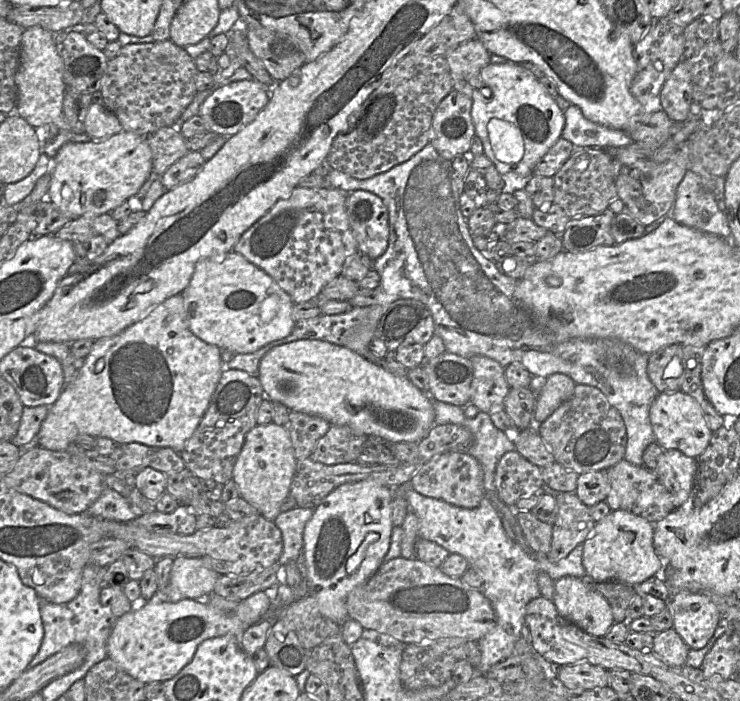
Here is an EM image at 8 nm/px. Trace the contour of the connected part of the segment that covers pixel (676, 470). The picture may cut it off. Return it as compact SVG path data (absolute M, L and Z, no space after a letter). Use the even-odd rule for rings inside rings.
M663 450L657 460L655 473L663 486L672 493L687 491L691 493L697 471L697 458L691 458L678 450Z

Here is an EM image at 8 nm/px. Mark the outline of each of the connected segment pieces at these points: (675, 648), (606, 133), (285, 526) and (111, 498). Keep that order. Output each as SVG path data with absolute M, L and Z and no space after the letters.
M673 628L654 633L652 652L670 666L685 665L689 650Z
M571 104L564 112L562 138L576 147L623 147L633 143L624 131L608 128L584 117L579 107Z
M296 507L281 512L273 521L283 537L283 551L279 563L286 566L295 562L304 546L304 530L314 514L312 508Z
M106 488L87 512L98 518L118 522L127 522L138 517L132 510L129 500L111 488Z

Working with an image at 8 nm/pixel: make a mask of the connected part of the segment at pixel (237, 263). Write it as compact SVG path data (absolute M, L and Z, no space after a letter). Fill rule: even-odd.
M233 250L222 257L199 261L181 294L190 330L221 350L255 352L290 335L297 323L289 294L269 274Z

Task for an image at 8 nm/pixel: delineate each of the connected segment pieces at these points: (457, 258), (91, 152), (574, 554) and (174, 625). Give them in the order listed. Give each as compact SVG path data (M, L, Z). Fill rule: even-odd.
M431 142L426 144L419 152L414 154L410 159L402 162L386 172L377 174L368 179L356 179L343 172L333 169L327 176L323 177L329 187L338 189L342 192L352 192L356 190L366 190L374 193L382 199L388 210L389 215L389 240L388 247L385 253L374 261L374 269L377 270L381 277L381 283L378 286L379 291L379 303L377 305L371 306L371 311L367 318L367 322L360 324L354 328L354 333L351 334L351 340L347 343L346 347L354 351L355 353L363 356L365 352L370 350L370 343L375 337L375 332L377 330L380 319L385 311L385 309L393 302L400 299L414 299L422 302L430 310L431 315L434 320L434 335L439 336L445 346L446 352L457 354L464 358L470 359L473 356L486 356L495 361L497 361L503 367L510 364L520 364L522 365L532 376L542 376L549 377L552 374L560 373L569 376L576 384L585 384L589 386L594 386L601 390L606 396L609 403L618 410L620 413L625 427L627 435L627 443L624 459L634 465L643 465L642 455L645 448L655 442L655 435L652 429L649 409L658 395L658 391L654 384L648 377L647 374L647 363L648 363L648 353L644 353L632 345L625 343L621 340L614 338L573 338L565 341L559 341L550 332L550 330L541 323L533 314L529 315L527 313L528 309L516 298L516 286L517 281L504 274L497 268L496 263L488 258L486 258L483 253L481 253L472 242L472 236L469 232L466 218L462 215L459 204L459 195L463 192L463 178L457 178L454 174L454 170L451 165L451 161L443 158Z
M122 130L102 141L66 143L52 159L51 183L45 199L57 205L72 219L110 213L135 196L153 174L153 155L147 137Z
M410 486L395 490L403 493L410 510L419 519L419 539L435 542L451 554L460 554L469 562L469 567L474 568L483 579L482 593L495 611L496 625L478 641L481 656L480 663L475 668L476 673L484 674L514 654L515 646L521 638L526 606L532 599L541 596L537 583L540 571L546 572L553 581L564 576L586 576L582 564L582 544L577 545L565 558L557 562L549 561L547 554L529 554L507 536L498 513L485 496L477 507L468 509L423 496Z
M257 592L252 596L240 601L233 613L222 613L220 611L217 611L214 608L211 608L207 603L205 603L204 600L184 599L178 602L149 602L144 600L144 598L140 597L136 601L130 603L132 605L132 610L122 615L121 617L117 618L115 625L110 633L110 636L107 641L107 656L112 660L114 660L127 674L143 682L144 684L163 683L167 680L172 679L188 663L190 663L190 661L193 659L193 656L195 654L198 645L202 643L204 640L219 637L219 636L224 636L224 635L233 635L239 639L239 644L240 644L240 638L244 633L244 631L250 626L259 622L261 619L263 619L264 615L270 609L270 605L271 605L270 599L265 595L264 592Z

